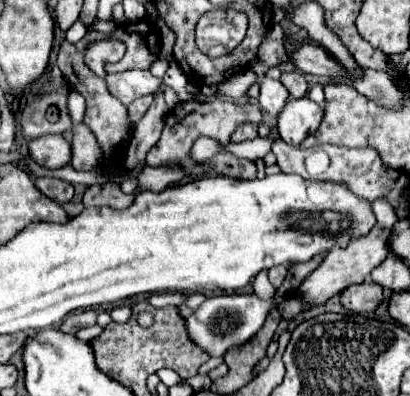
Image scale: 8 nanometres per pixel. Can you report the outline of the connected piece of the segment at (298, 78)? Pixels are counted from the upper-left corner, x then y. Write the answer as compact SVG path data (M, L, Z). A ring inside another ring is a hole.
M284 72L282 78L280 78L280 82L288 88L288 92L290 92L294 98L302 98L302 96L306 96L306 92L308 92L306 78L304 78L304 74L300 74L300 72Z

